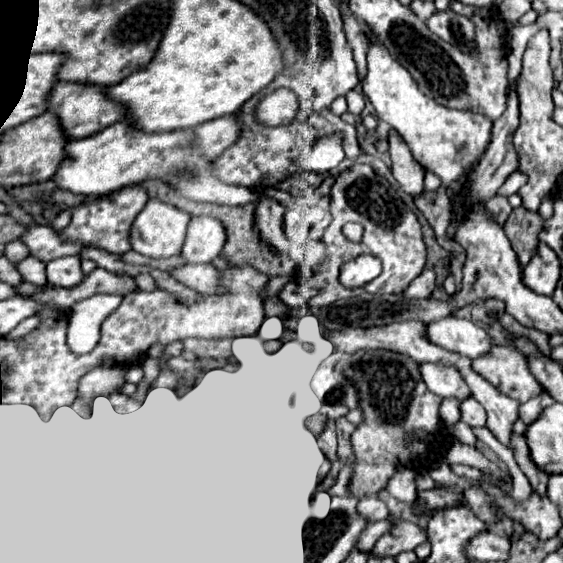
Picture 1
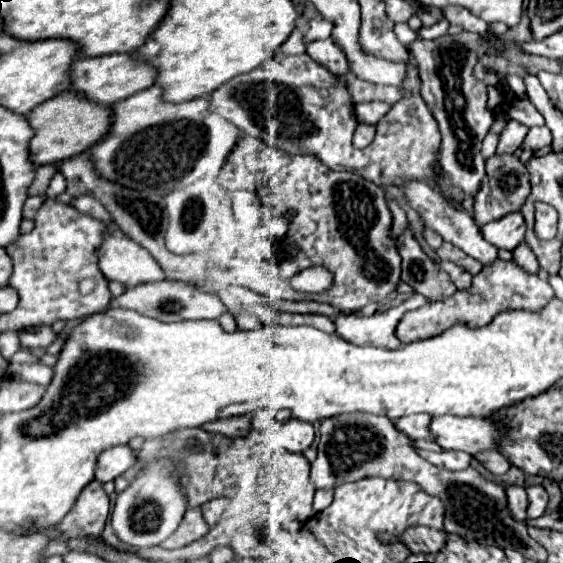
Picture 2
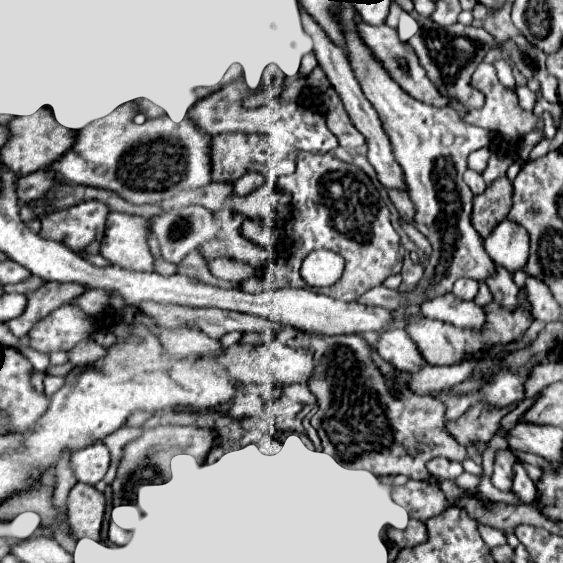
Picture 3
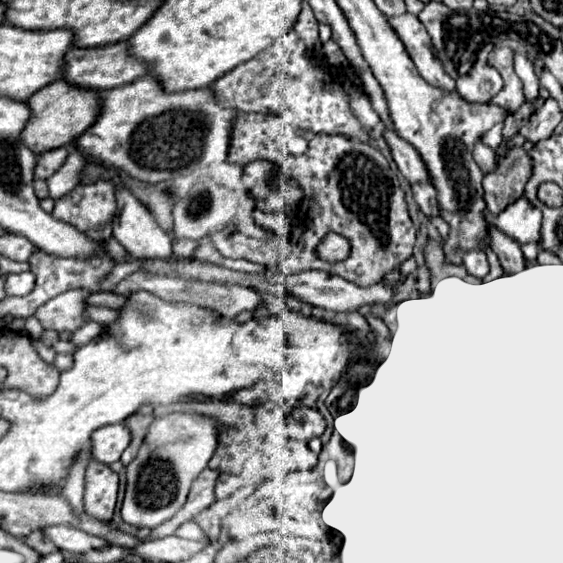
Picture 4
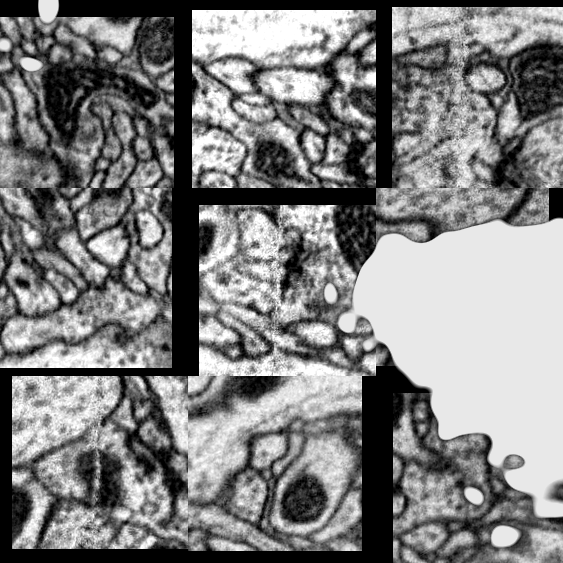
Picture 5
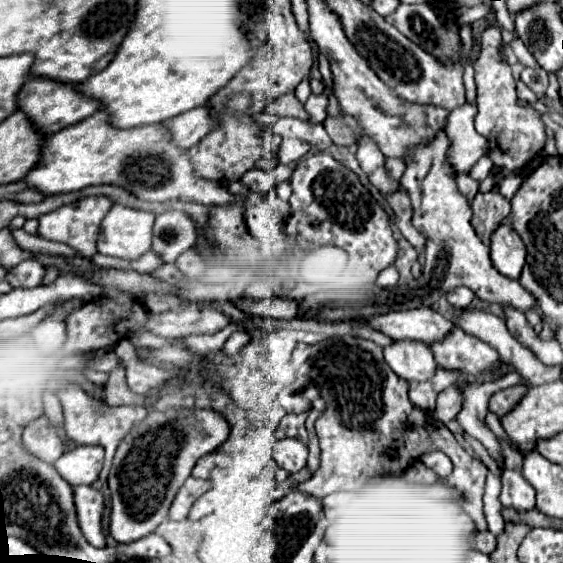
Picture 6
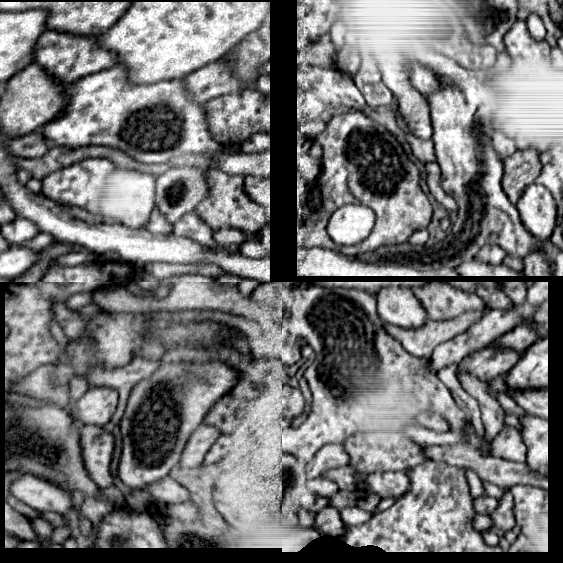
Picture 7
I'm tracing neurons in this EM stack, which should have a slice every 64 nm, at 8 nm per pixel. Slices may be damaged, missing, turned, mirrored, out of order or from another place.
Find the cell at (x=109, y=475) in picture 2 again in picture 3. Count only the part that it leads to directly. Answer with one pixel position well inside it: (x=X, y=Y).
(x=90, y=464)

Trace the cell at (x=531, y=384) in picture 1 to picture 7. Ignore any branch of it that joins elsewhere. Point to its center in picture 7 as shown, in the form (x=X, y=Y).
(x=443, y=302)

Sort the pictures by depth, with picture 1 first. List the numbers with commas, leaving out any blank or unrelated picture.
1, 6, 7, 3, 4, 5, 2

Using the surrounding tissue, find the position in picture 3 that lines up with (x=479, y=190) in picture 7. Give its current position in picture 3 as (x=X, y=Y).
(x=450, y=229)

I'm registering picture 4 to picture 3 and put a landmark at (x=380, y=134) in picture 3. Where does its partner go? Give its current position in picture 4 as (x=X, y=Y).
(x=393, y=115)

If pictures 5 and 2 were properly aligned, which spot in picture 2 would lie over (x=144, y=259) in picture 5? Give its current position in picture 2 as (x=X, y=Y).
(x=540, y=247)

